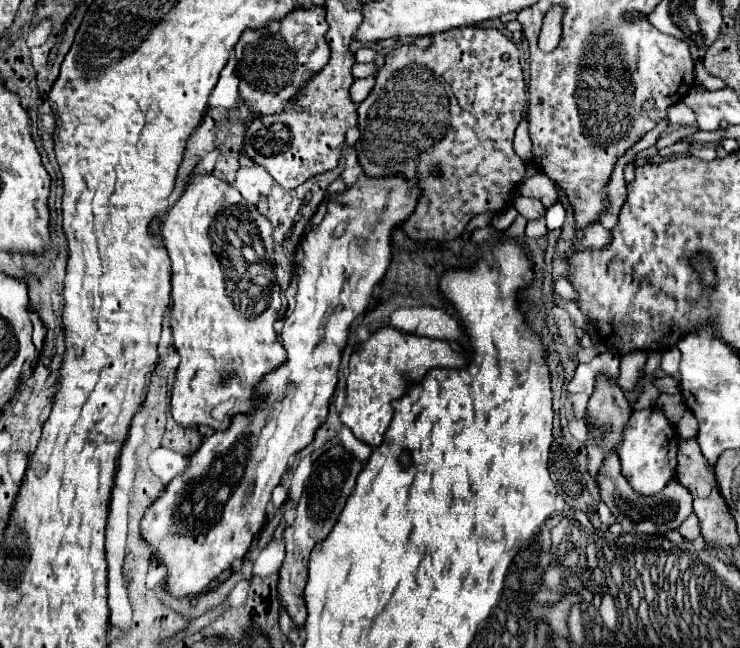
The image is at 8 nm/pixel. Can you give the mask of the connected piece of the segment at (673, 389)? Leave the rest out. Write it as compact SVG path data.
M665 375L662 378L654 378L653 383L660 393L674 395L681 391L679 382L672 376Z

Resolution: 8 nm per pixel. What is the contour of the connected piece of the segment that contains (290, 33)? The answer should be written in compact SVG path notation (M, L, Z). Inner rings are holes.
M310 6L308 10L296 8L280 22L246 30L236 44L236 74L240 78L242 100L250 104L256 114L278 114L284 110L290 98L326 66L330 58L330 46L324 38L326 32L328 24L320 6Z

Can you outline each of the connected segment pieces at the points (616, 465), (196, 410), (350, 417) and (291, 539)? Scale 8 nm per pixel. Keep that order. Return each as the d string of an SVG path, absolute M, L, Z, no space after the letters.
M612 450L608 452L608 456L604 458L604 462L598 470L596 484L600 488L602 502L610 508L610 512L616 516L616 520L622 524L622 528L626 532L640 530L640 532L654 534L660 524L664 524L664 528L668 528L668 530L676 530L688 518L688 514L692 514L692 494L688 494L688 490L684 490L684 486L680 486L678 480L672 480L662 492L658 492L654 496L636 494L632 490L632 486L628 486L628 480L622 476L618 454Z
M206 174L188 186L162 224L154 224L154 232L162 236L172 260L172 332L180 364L172 386L170 414L184 428L210 426L212 430L226 430L236 414L250 414L256 402L262 402L256 394L258 382L288 358L272 328L282 306L274 274L272 226L256 208L244 206L232 184Z
M392 326L378 328L350 358L350 374L346 378L346 404L340 412L340 420L352 434L370 444L380 446L384 432L392 420L392 400L400 398L412 380L422 380L430 368L462 368L466 364L464 354L454 350L444 340L430 340L412 334L400 334Z
M332 446L326 454L322 454L314 466L312 466L312 474L308 476L306 484L304 484L304 494L298 502L296 508L296 522L284 530L284 538L286 538L286 558L284 564L280 568L280 582L278 582L278 598L280 598L280 606L290 614L292 622L302 628L304 620L306 620L306 606L304 606L304 586L306 586L306 578L308 578L308 556L312 552L312 548L326 540L328 534L332 532L350 492L356 486L356 478L362 470L362 464L356 462L356 458L352 458L352 454L348 454L342 446Z

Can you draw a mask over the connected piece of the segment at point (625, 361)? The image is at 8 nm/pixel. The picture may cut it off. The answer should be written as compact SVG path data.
M644 352L624 354L620 362L620 376L618 376L620 388L632 392L636 382L640 380L640 368L644 368Z

